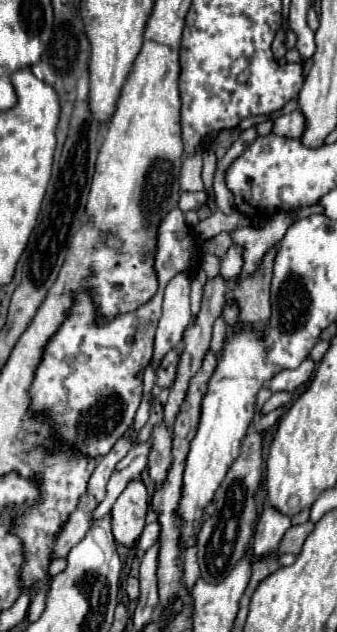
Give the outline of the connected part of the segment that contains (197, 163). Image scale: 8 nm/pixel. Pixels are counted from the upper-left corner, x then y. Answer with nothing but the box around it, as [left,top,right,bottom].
[179,153,203,191]

